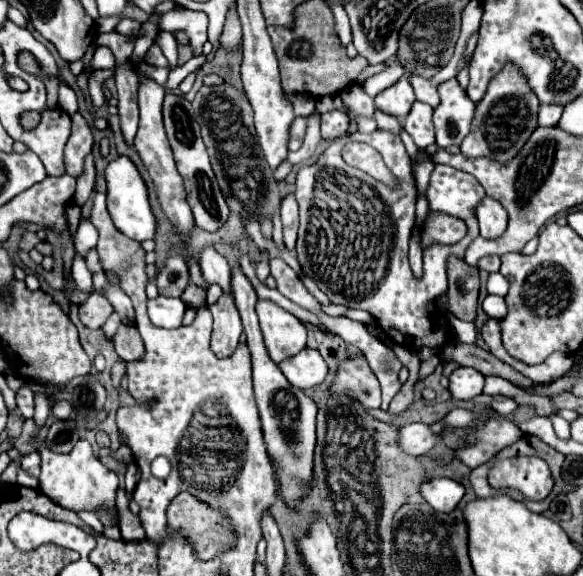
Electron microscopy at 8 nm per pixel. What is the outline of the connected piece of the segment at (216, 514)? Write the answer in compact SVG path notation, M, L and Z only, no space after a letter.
M184 491L176 495L176 499L168 507L168 527L170 529L182 529L184 535L190 535L196 545L196 555L200 559L214 559L216 555L222 555L230 549L234 549L236 543L236 531L232 529L230 519L222 509L214 509L208 503L200 501L196 495Z

